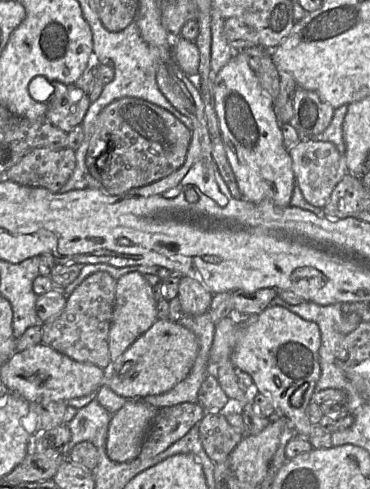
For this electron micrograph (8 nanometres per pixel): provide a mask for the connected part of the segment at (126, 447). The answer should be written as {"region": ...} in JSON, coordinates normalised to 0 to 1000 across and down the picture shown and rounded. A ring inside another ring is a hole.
{"region":[[[349,816],[305,847],[289,898],[289,928],[311,945],[368,939],[430,843],[419,828]]]}

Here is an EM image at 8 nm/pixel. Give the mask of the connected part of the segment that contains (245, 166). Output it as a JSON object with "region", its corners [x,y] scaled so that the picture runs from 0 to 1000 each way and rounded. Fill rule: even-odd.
{"region":[[[638,106],[576,170],[595,278],[654,405],[684,415],[724,409],[757,423],[786,419],[800,378],[789,327],[765,292],[735,202],[676,139],[665,115]]]}

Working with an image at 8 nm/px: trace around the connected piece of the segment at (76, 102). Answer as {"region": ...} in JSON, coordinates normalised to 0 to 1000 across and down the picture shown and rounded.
{"region":[[[141,170],[146,190],[130,202],[124,243],[149,260],[186,272],[222,256],[246,213],[238,192],[200,172]]]}

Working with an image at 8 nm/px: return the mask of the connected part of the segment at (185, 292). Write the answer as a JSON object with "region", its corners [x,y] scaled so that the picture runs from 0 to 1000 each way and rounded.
{"region":[[[486,564],[481,607],[495,640],[535,646],[568,632],[576,601],[538,575],[511,564]]]}

